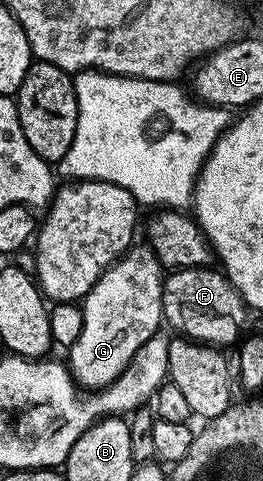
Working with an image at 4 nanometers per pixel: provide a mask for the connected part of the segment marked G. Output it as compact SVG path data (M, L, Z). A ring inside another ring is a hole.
M130 247L120 260L114 260L104 274L91 286L91 290L83 298L80 305L83 314L83 330L79 330L79 338L67 350L67 367L73 379L85 390L100 390L110 384L131 362L135 350L147 342L147 338L158 335L163 324L161 299L163 298L163 269L157 260L157 253L152 247Z

